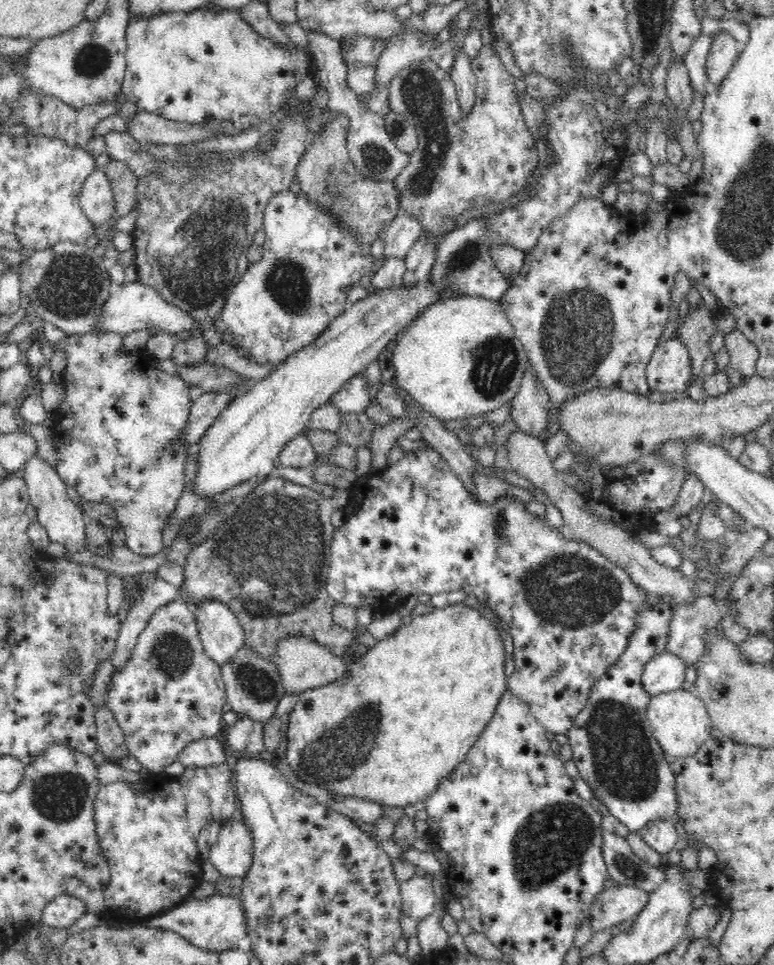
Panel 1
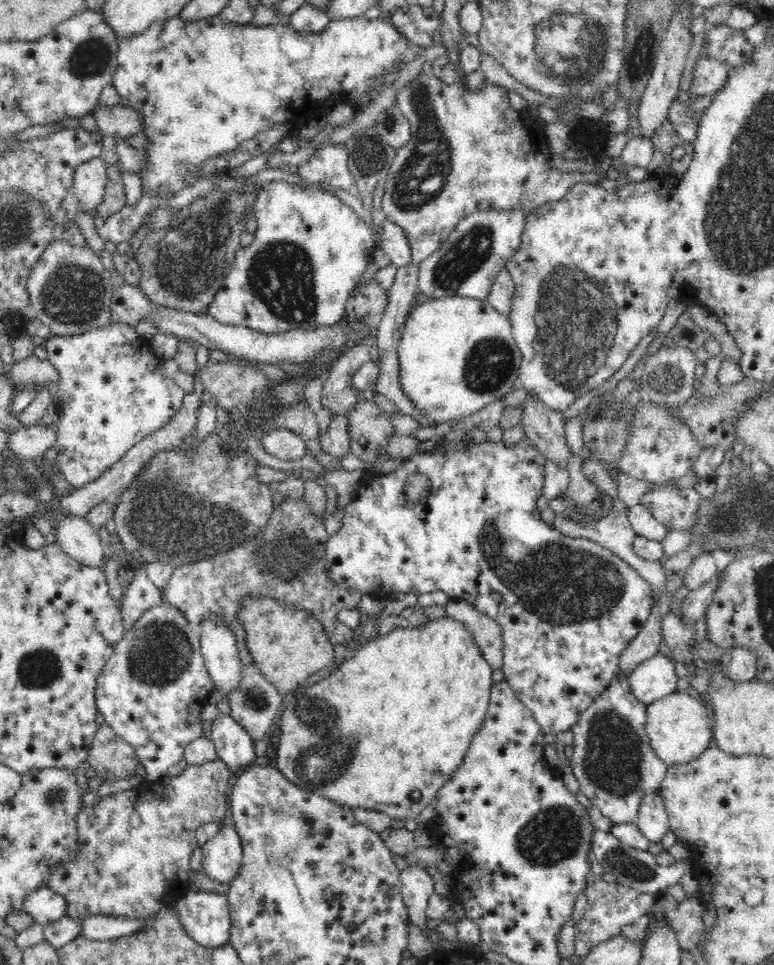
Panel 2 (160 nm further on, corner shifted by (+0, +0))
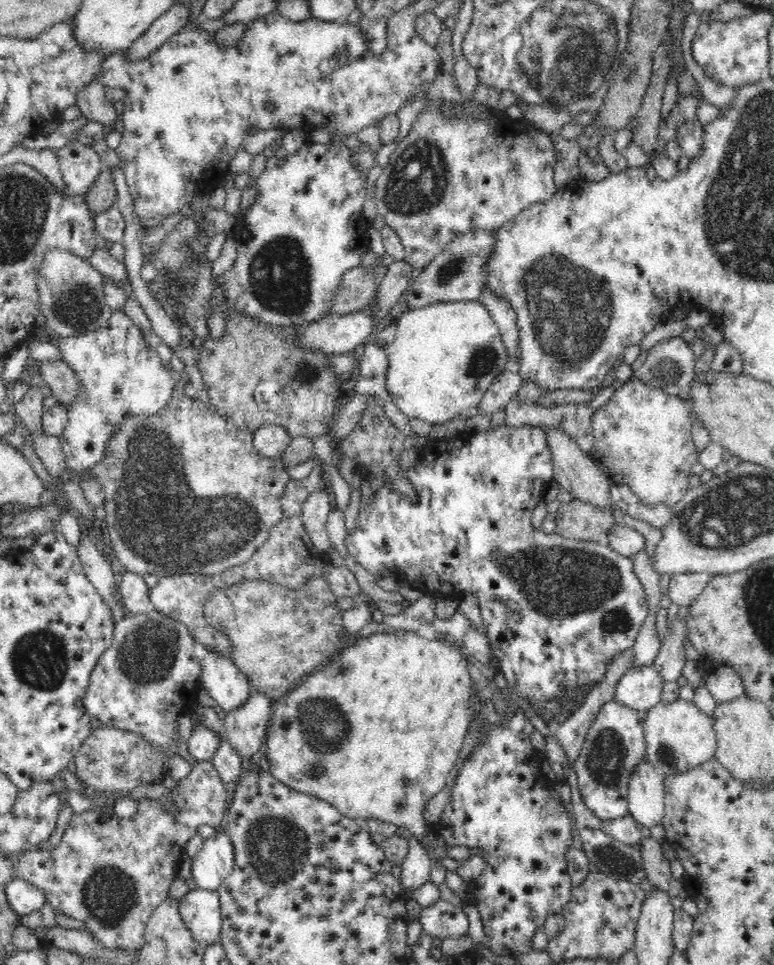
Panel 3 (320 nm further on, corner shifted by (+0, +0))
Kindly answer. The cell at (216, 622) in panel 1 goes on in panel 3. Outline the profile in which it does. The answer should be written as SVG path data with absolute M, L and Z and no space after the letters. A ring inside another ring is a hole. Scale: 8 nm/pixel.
M217 650L201 652L203 673L202 690L208 692L224 714L241 708L251 696L252 688L246 674Z

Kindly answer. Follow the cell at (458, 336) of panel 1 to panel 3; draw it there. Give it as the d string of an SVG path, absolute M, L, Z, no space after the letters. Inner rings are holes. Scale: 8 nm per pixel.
M480 300L438 302L422 308L409 308L396 319L396 323L395 340L385 347L388 357L385 385L387 396L409 419L418 418L432 424L448 422L466 408L478 406L491 382L502 371L516 372L514 364L509 364L511 358L498 326Z

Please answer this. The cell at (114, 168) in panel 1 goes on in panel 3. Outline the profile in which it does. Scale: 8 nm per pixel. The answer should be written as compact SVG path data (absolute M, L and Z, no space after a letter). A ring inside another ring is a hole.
M103 166L88 193L84 194L84 200L93 215L110 209L117 201L117 189L110 168Z

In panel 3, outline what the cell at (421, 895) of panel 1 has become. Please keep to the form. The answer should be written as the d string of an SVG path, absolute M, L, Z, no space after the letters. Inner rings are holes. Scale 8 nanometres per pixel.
M413 835L409 838L409 849L400 866L400 883L404 890L418 889L430 881L432 860L422 843Z

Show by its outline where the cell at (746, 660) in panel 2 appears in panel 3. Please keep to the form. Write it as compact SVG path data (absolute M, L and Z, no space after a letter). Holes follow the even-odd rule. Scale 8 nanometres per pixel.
M730 667L717 669L706 677L706 689L718 705L746 696L742 677Z

